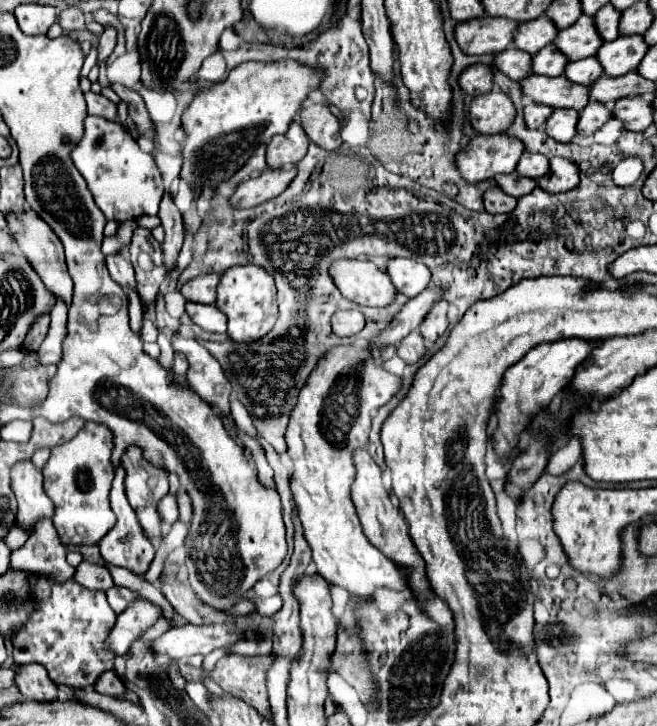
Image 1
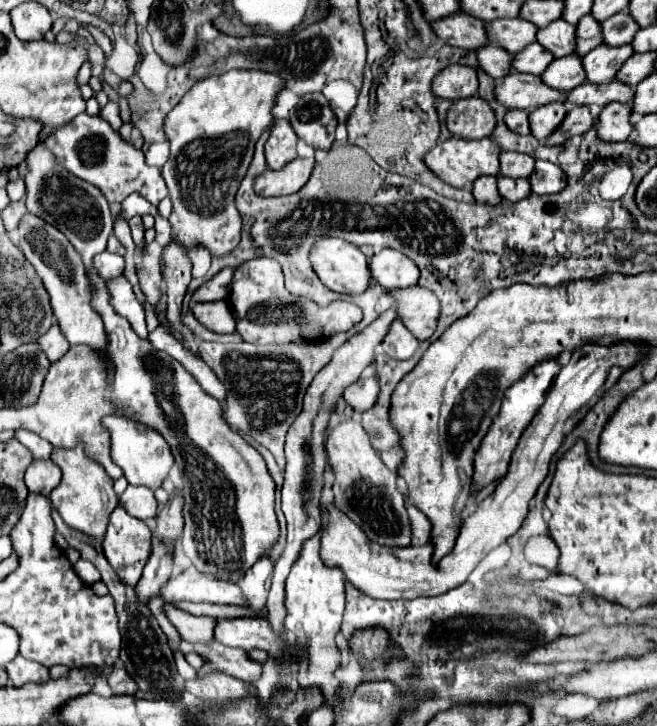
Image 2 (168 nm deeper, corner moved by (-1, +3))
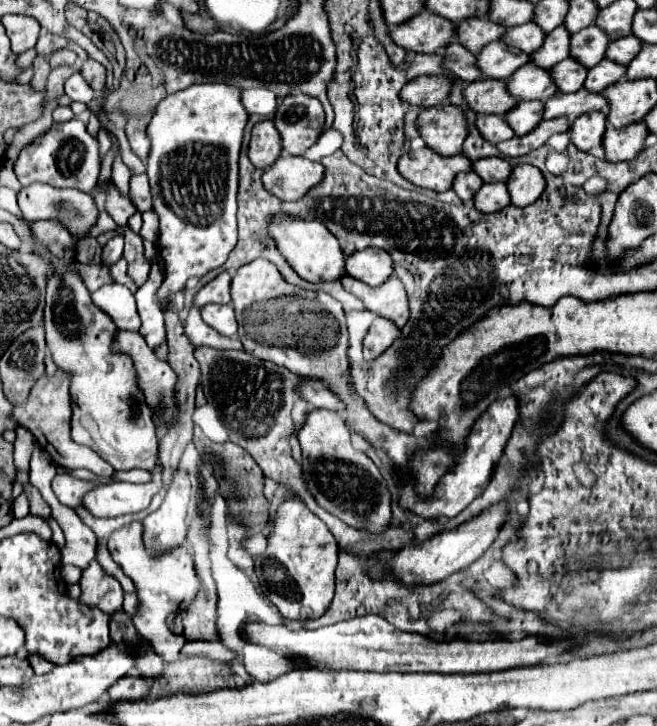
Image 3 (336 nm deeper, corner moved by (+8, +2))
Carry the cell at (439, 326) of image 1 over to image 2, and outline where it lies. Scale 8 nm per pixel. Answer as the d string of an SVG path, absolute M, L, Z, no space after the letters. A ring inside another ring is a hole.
M408 286L406 290L388 290L388 294L394 298L398 318L404 322L404 326L420 342L430 338L440 312L438 298L422 286Z

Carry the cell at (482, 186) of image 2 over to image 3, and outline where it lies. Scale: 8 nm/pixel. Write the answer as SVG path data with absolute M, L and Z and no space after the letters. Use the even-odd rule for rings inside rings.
M459 173L455 177L455 183L453 183L453 191L459 195L461 201L473 201L475 193L481 189L483 185L483 179L477 175L477 173Z

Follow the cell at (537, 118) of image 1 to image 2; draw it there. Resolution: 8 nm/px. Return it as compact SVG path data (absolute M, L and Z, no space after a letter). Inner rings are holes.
M508 110L504 116L504 122L516 134L530 134L528 112L524 112L524 110Z

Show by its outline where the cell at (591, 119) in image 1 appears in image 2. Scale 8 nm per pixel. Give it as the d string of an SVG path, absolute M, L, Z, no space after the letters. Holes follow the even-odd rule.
M574 106L566 118L562 120L562 124L548 136L546 144L548 146L560 146L564 144L568 138L576 136L576 134L584 134L586 130L590 130L594 126L594 116L590 114L588 106Z

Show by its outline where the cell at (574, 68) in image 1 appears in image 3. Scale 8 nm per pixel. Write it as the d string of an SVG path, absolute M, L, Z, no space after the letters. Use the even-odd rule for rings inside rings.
M527 63L519 71L515 71L515 75L511 75L511 79L507 81L507 87L519 99L539 99L539 101L547 101L551 99L551 95L559 91L551 73L535 63Z

